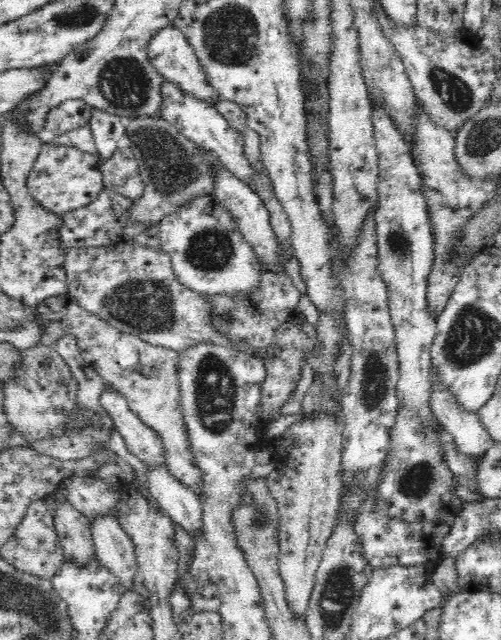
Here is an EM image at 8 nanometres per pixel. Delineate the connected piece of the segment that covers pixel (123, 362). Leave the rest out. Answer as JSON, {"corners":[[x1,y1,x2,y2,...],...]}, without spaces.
{"corners":[[69,295,45,298,37,307,45,324,40,344,54,346,62,336,76,337,82,359,128,402,156,437,162,439,167,469,186,487,200,496,203,474,196,466,191,451,186,423,180,409,178,356,175,350,154,346,133,334,124,333,98,315,84,309]]}

